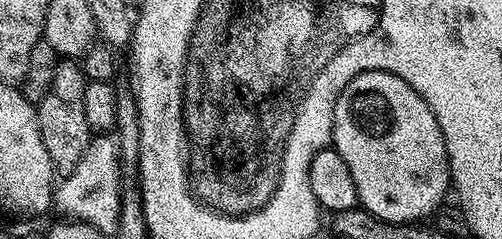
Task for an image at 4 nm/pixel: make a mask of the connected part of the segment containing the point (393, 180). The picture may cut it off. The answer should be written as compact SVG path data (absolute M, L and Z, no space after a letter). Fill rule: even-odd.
M364 71L354 77L337 97L333 113L331 146L346 161L350 177L358 189L359 206L374 217L391 223L420 223L440 207L440 202L450 195L452 174L448 168L446 141L442 129L426 101L394 73Z

